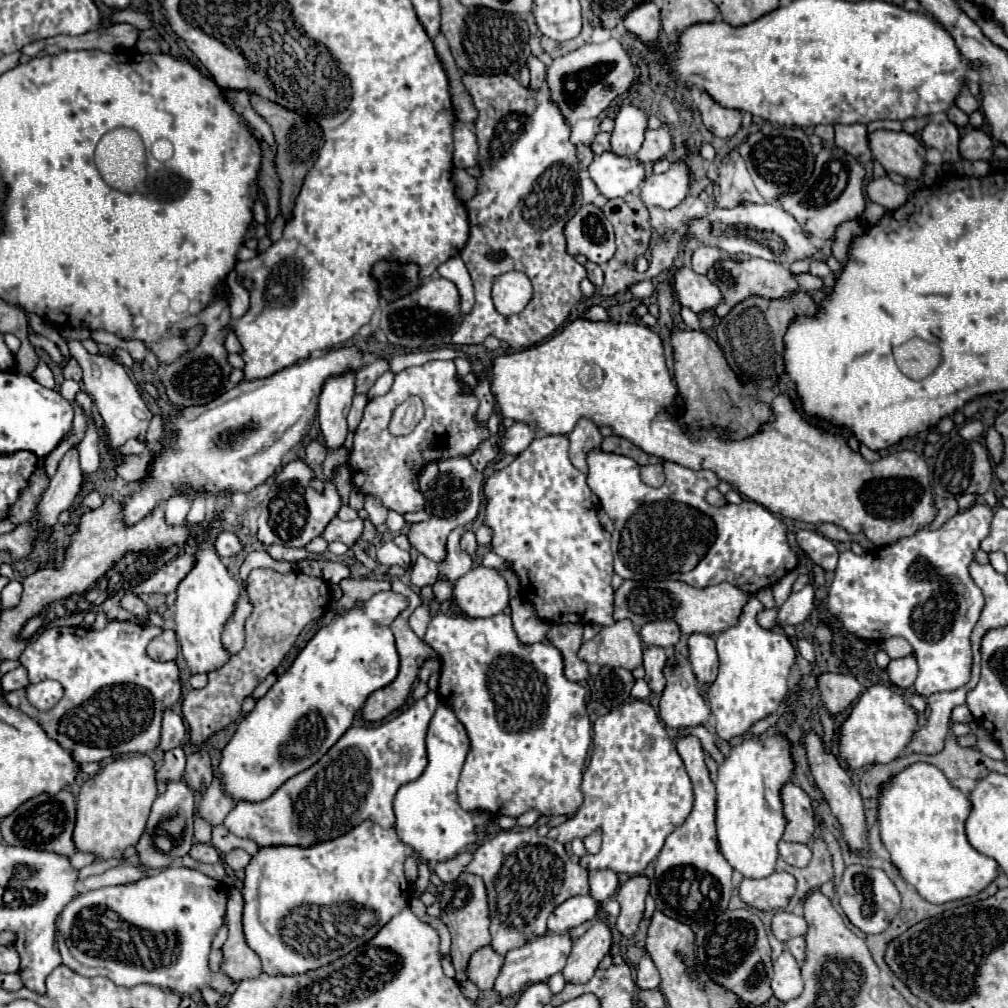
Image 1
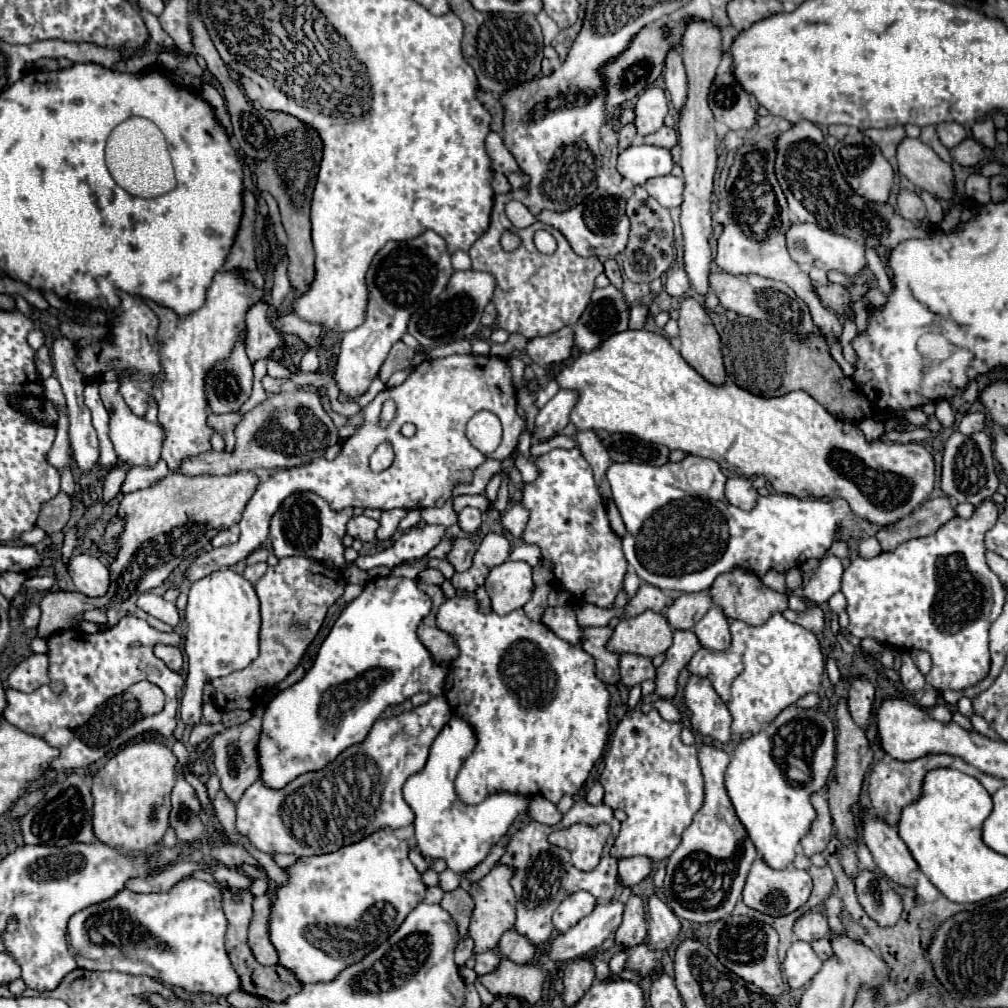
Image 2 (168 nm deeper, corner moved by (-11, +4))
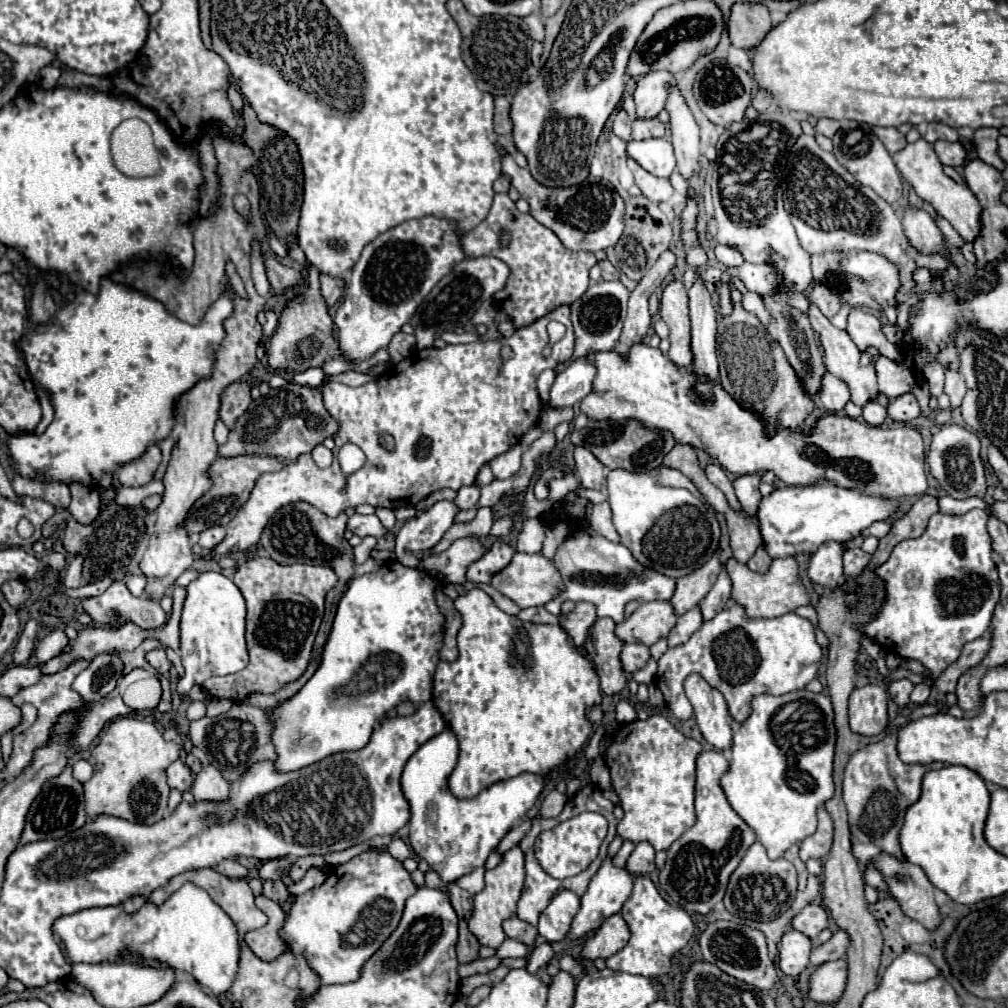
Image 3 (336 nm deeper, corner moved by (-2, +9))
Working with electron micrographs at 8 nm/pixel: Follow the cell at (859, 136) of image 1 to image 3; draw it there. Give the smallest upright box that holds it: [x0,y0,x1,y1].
[872,127,906,155]

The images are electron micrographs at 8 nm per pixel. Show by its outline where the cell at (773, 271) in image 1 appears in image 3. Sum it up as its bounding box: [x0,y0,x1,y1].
[848,309,904,361]

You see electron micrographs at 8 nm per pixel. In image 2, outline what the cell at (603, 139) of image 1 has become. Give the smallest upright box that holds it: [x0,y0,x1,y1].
[619,124,635,150]

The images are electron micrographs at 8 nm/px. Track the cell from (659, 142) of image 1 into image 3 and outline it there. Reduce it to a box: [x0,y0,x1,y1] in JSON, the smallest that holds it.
[632,117,664,141]

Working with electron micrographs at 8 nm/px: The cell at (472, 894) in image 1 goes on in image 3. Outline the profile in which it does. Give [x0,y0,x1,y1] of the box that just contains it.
[468,847,524,947]

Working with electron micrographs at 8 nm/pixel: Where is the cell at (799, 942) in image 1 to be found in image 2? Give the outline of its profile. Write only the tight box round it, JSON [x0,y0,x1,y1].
[811,938,833,960]

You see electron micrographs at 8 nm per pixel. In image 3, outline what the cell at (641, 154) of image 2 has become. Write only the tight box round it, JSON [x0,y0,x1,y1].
[626,139,676,177]

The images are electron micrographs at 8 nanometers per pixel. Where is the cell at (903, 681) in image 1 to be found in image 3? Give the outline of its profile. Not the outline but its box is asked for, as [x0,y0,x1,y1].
[888,679,914,707]

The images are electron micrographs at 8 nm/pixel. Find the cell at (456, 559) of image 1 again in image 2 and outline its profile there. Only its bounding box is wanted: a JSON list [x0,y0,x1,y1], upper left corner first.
[457,508,481,534]

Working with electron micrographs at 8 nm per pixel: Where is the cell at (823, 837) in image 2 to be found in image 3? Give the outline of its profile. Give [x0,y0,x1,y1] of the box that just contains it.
[800,807,832,859]

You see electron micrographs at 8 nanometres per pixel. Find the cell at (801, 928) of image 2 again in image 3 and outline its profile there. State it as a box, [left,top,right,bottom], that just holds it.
[792,905,828,941]

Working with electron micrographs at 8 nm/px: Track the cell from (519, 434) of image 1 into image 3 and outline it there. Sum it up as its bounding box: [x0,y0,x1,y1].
[550,357,596,407]

